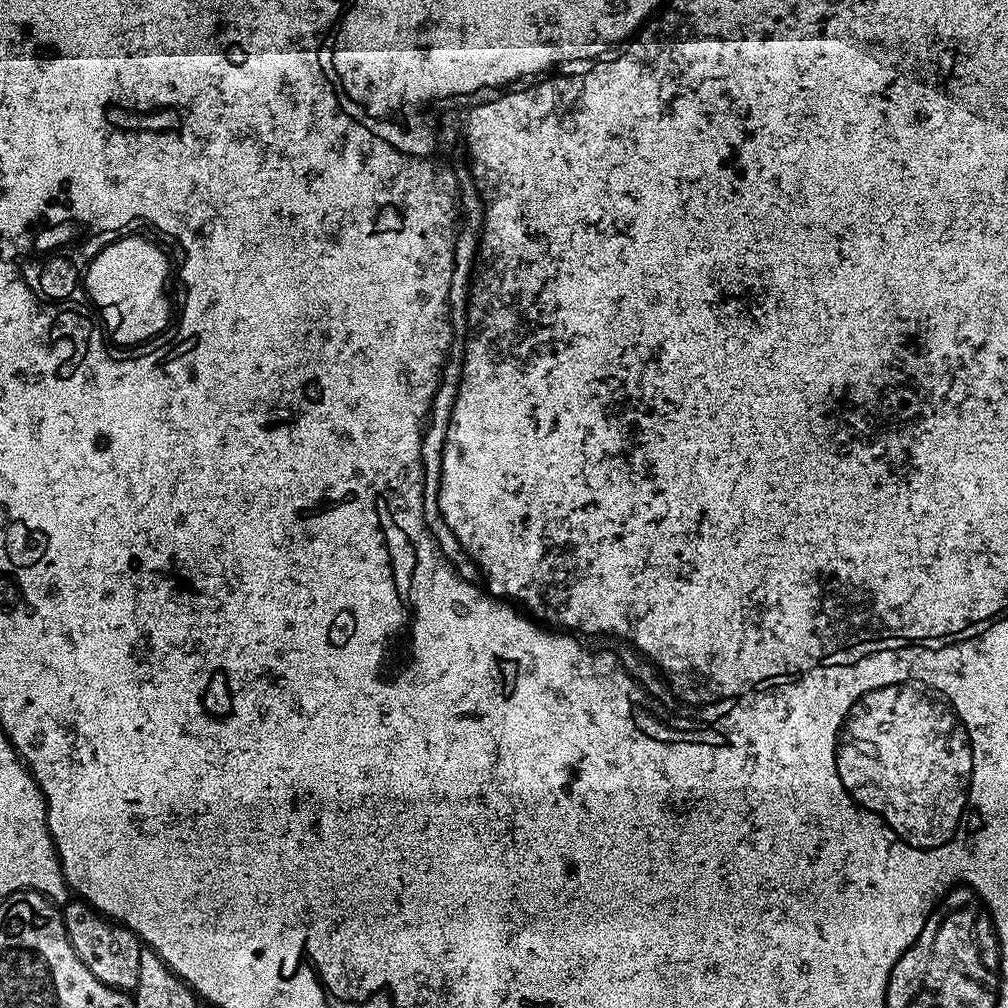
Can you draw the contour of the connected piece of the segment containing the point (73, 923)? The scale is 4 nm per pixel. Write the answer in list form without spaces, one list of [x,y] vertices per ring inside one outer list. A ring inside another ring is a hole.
[[[79,898],[69,899],[68,903],[63,905],[62,915],[66,934],[86,970],[111,988],[119,988],[120,991],[131,993],[138,986],[138,973],[142,963],[142,950],[145,945],[140,937],[134,934],[124,924],[118,924],[108,916],[103,916],[96,908],[90,907],[85,900]]]

